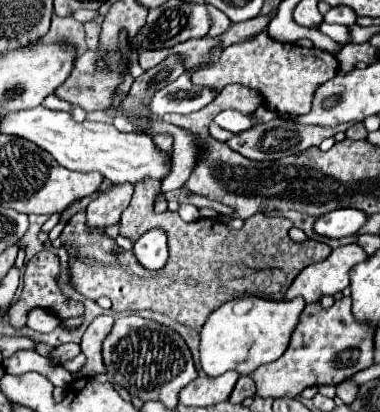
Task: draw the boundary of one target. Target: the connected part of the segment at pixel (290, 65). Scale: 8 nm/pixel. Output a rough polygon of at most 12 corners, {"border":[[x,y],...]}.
{"border":[[263,31],[193,73],[211,91],[239,83],[281,115],[307,113],[335,55]]}

